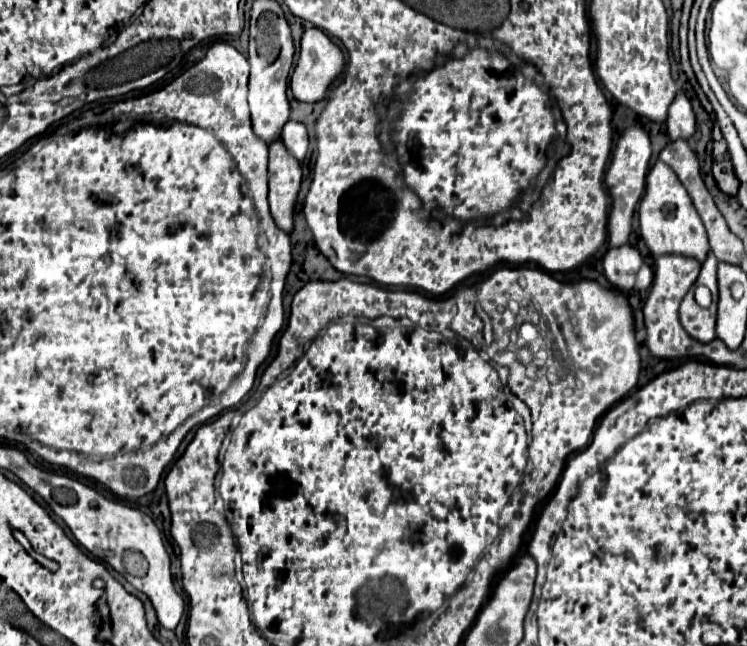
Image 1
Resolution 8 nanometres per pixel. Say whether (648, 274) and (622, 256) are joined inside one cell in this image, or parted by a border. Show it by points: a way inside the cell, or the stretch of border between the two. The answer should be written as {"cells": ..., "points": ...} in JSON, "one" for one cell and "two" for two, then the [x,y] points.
{"cells":"two","points":[[635,290],[636,277],[638,271],[642,268],[642,265],[645,264]]}

